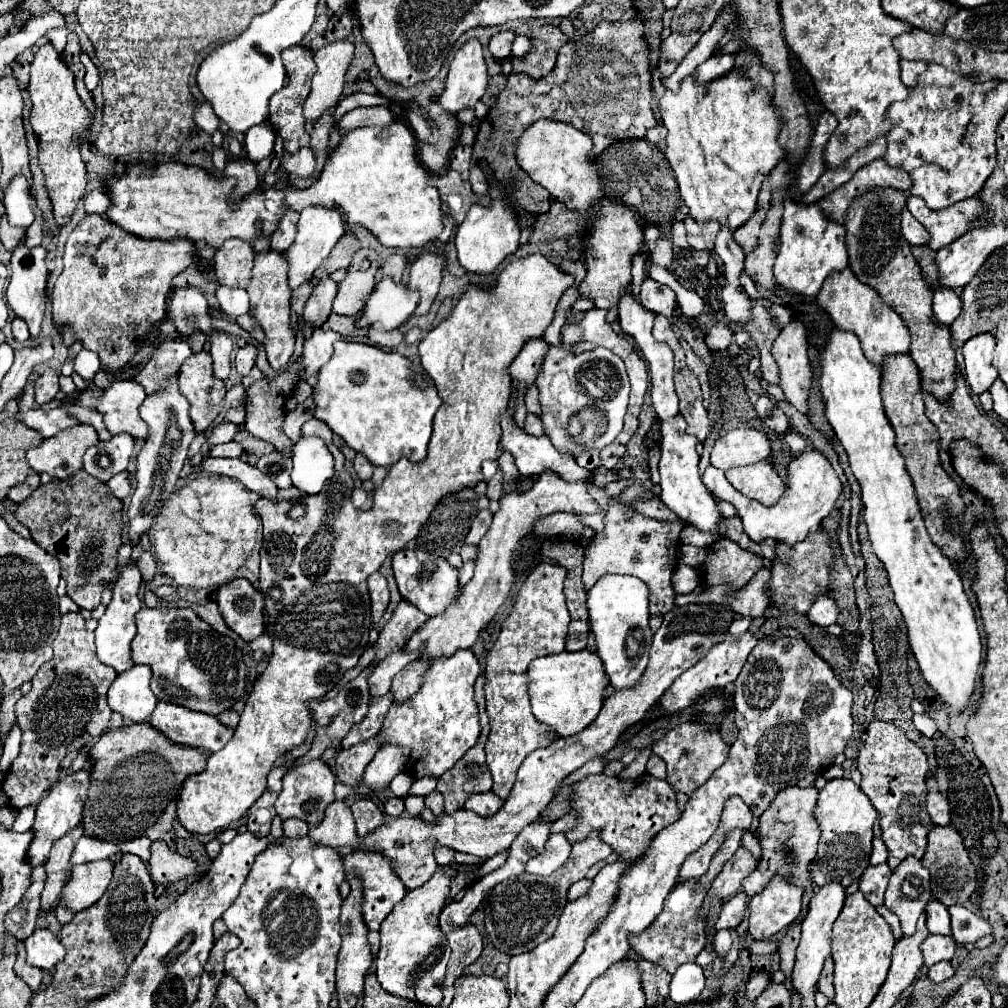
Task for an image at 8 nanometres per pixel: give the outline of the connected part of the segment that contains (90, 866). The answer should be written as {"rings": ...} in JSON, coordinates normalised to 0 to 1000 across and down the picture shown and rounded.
{"rings":[[[97,853],[73,859],[69,875],[63,879],[60,893],[63,893],[71,905],[81,905],[83,901],[89,901],[107,881],[111,873],[111,863],[111,853]]]}

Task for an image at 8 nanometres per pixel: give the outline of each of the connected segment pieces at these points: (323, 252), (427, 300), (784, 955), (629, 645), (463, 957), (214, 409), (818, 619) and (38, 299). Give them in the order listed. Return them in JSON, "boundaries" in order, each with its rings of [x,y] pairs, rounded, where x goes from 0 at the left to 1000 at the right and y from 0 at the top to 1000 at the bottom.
{"boundaries":[[[[308,204],[298,210],[296,218],[296,232],[290,244],[282,250],[286,258],[286,284],[288,288],[294,288],[298,282],[310,276],[312,268],[319,262],[319,258],[327,252],[335,236],[341,232],[341,220],[333,206],[319,206],[319,204]]],[[[419,250],[415,258],[407,264],[405,272],[405,284],[409,288],[417,290],[417,302],[411,310],[411,313],[421,313],[425,312],[437,280],[438,280],[438,266],[442,262],[442,252],[433,252],[433,250]]],[[[794,909],[794,911],[780,923],[780,927],[776,929],[774,938],[772,938],[774,962],[780,966],[780,976],[782,976],[782,978],[786,978],[784,966],[786,966],[786,960],[788,960],[788,944],[790,944],[792,933],[794,933],[794,917],[796,917],[796,913],[798,913],[798,909]]],[[[597,571],[581,593],[585,605],[585,621],[591,631],[593,651],[609,685],[627,683],[639,669],[643,647],[647,641],[647,625],[643,621],[643,581],[629,571]]],[[[468,917],[454,921],[442,929],[444,929],[444,935],[448,940],[448,948],[444,954],[442,970],[438,974],[438,982],[440,982],[438,998],[444,998],[450,990],[450,972],[456,970],[460,960],[466,958],[478,944],[478,929],[474,927],[474,923]]],[[[206,349],[190,351],[179,365],[179,391],[188,399],[188,415],[194,431],[206,427],[222,403],[222,379],[210,369],[210,355]]],[[[817,589],[817,591],[812,591],[810,597],[806,599],[806,603],[802,605],[802,615],[810,621],[823,621],[829,617],[829,611],[831,611],[831,603],[827,599],[827,593],[825,589]]],[[[18,242],[12,250],[10,256],[10,266],[12,266],[12,276],[8,282],[8,302],[14,308],[16,315],[22,315],[28,325],[30,325],[30,335],[36,335],[40,331],[40,321],[44,315],[44,306],[46,306],[46,278],[48,278],[48,268],[44,262],[46,248],[42,244],[28,246],[26,242]]]]}

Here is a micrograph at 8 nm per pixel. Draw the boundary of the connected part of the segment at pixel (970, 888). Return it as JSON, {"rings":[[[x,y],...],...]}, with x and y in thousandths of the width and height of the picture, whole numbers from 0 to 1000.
{"rings":[[[927,819],[921,827],[921,841],[915,851],[915,857],[923,863],[925,889],[937,899],[956,897],[962,887],[968,883],[968,861],[962,855],[962,849],[954,837],[952,827],[944,819]]]}

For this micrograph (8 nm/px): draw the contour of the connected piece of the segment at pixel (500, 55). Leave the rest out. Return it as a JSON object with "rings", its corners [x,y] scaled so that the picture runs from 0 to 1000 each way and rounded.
{"rings":[[[496,32],[492,36],[488,36],[484,50],[492,60],[502,60],[506,56],[508,50],[508,40],[510,40],[510,32]]]}

